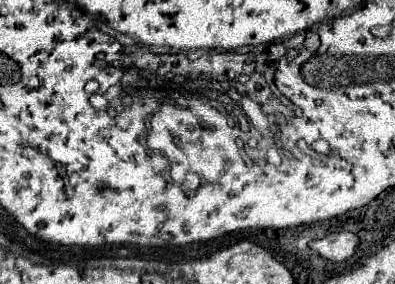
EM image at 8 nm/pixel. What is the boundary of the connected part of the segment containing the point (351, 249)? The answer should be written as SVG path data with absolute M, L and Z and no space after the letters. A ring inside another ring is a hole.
M342 231L342 233L332 233L324 239L312 241L310 247L314 251L318 251L324 259L330 259L334 263L342 263L342 261L348 261L356 253L358 241L360 241L358 235Z

